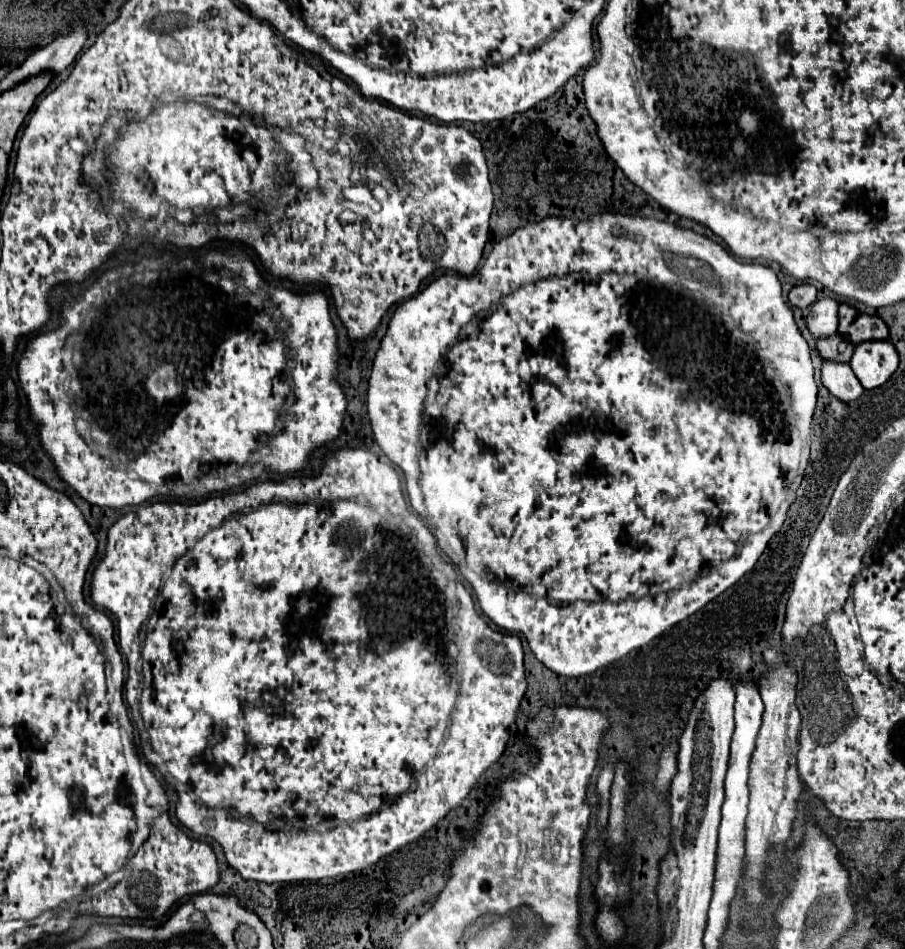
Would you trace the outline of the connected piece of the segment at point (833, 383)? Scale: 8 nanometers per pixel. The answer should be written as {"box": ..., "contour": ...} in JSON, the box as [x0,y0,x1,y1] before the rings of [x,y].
{"box":[822,362,864,402],"contour":[[[824,362],[822,364],[822,384],[828,388],[832,396],[836,396],[842,402],[852,402],[862,396],[864,388],[850,370],[848,364],[836,364],[836,362]]]}

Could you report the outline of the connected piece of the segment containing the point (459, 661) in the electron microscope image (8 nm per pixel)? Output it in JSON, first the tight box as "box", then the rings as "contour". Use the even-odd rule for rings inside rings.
{"box":[90,448,526,884],"contour":[[[342,448],[332,452],[326,458],[324,468],[318,475],[301,477],[288,475],[284,480],[269,479],[254,482],[244,491],[222,496],[211,495],[201,502],[192,504],[175,501],[143,505],[126,512],[110,528],[106,556],[102,564],[98,564],[94,570],[90,592],[92,592],[92,602],[98,608],[112,612],[116,618],[120,646],[128,662],[126,698],[140,698],[138,662],[142,650],[142,660],[144,660],[144,692],[140,700],[142,718],[146,728],[150,728],[154,750],[168,764],[168,768],[164,768],[164,778],[172,782],[172,786],[178,792],[176,818],[194,834],[214,838],[224,848],[228,864],[236,868],[244,880],[266,882],[266,884],[304,880],[314,882],[350,873],[359,874],[366,866],[376,864],[380,858],[390,856],[392,852],[424,836],[434,824],[438,824],[448,814],[448,810],[456,808],[468,796],[470,788],[476,784],[480,774],[502,756],[506,742],[510,738],[510,726],[516,720],[520,700],[526,692],[522,644],[518,636],[502,634],[502,630],[494,630],[492,626],[488,626],[486,618],[479,615],[474,608],[471,591],[459,579],[454,566],[446,564],[438,556],[434,546],[436,542],[432,534],[428,534],[426,526],[407,506],[395,465],[387,456],[386,460],[382,461],[368,450],[354,450],[354,448]],[[316,500],[356,500],[356,502],[316,502]],[[436,574],[444,576],[444,580],[436,578]],[[148,618],[150,624],[144,640],[142,630]],[[446,624],[450,624],[448,640],[444,630]],[[446,646],[448,646],[448,656],[452,660],[450,668],[452,672],[448,672],[446,666],[446,656],[444,656]],[[304,760],[306,766],[274,766],[276,762],[304,762]],[[228,810],[234,810],[238,818],[234,818]],[[348,848],[368,848],[368,850],[344,852]]]}

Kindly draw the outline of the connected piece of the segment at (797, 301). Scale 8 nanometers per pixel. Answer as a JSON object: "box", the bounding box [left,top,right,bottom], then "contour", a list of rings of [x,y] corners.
{"box":[788,284,816,308],"contour":[[[812,284],[794,286],[788,294],[788,300],[790,300],[790,304],[794,304],[798,308],[808,308],[816,300],[816,288]]]}

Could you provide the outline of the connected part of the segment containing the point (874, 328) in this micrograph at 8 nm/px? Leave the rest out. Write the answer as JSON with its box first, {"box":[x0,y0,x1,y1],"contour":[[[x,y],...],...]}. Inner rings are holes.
{"box":[838,304,888,346],"contour":[[[842,304],[838,334],[858,346],[870,340],[888,340],[888,326],[878,316],[866,316],[856,312],[852,306]]]}

